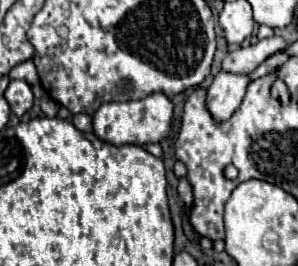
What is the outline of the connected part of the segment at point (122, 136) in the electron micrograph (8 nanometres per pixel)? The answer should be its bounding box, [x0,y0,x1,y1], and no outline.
[93,93,173,147]

